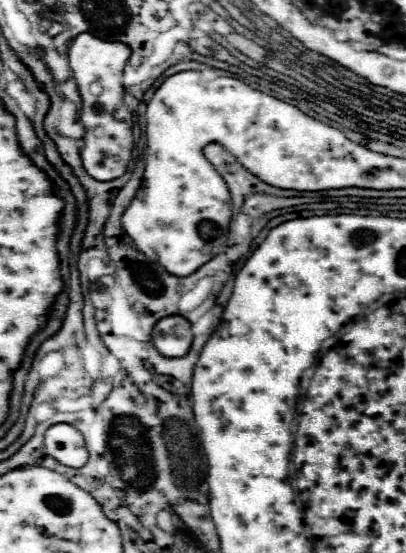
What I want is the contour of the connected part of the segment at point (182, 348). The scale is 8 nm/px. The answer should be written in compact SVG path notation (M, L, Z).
M172 316L172 318L162 318L152 332L152 340L156 350L160 354L176 358L184 356L190 350L192 344L192 328L190 322L184 320L182 316Z

